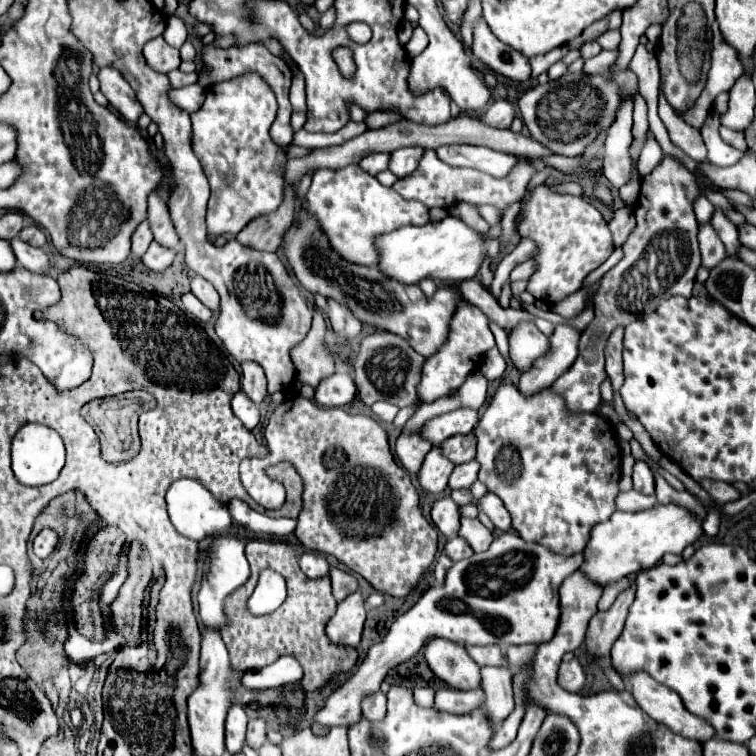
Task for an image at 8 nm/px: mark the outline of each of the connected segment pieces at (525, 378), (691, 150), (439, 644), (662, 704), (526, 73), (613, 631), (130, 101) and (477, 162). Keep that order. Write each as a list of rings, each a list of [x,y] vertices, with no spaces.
[[[558,325],[556,331],[554,331],[554,335],[550,337],[550,351],[548,351],[548,355],[538,357],[538,359],[532,363],[532,369],[528,369],[528,371],[520,377],[520,383],[518,383],[520,391],[522,391],[524,395],[534,395],[534,393],[538,393],[540,389],[550,387],[550,385],[556,381],[556,377],[560,377],[562,373],[566,373],[566,371],[572,367],[572,363],[576,361],[576,355],[578,355],[578,337],[580,337],[580,333],[578,333],[576,329],[572,329],[572,327],[568,327],[568,325]]]
[[[660,85],[660,95],[658,95],[658,115],[670,133],[670,141],[676,147],[680,147],[684,153],[688,153],[696,163],[706,161],[706,145],[702,141],[700,131],[688,127],[684,121],[680,121],[680,117],[676,117],[676,111],[664,99],[662,85]]]
[[[434,637],[424,645],[424,657],[436,677],[454,689],[476,689],[480,685],[480,667],[458,643]]]
[[[644,671],[632,673],[626,677],[626,683],[630,683],[630,691],[632,691],[636,703],[654,721],[664,723],[674,733],[696,739],[700,743],[714,737],[714,733],[712,733],[714,729],[712,729],[712,725],[708,725],[708,721],[688,713],[686,707],[682,705],[680,697],[672,689],[654,681],[648,673],[644,673]]]
[[[480,17],[474,23],[474,41],[472,41],[472,53],[486,63],[496,73],[514,79],[514,81],[526,81],[530,77],[530,63],[528,57],[516,53],[510,45],[504,45],[486,25],[486,21]]]
[[[630,577],[630,581],[632,581],[632,585],[628,585],[628,589],[624,589],[624,593],[620,593],[620,597],[616,597],[612,609],[608,609],[606,613],[596,613],[590,619],[588,633],[586,633],[586,647],[596,657],[610,657],[610,649],[624,627],[628,609],[632,605],[634,593],[636,593],[634,577]]]
[[[104,67],[104,69],[100,69],[98,79],[100,79],[100,91],[106,95],[110,105],[128,123],[136,125],[140,115],[144,113],[144,109],[142,109],[140,101],[136,101],[136,93],[132,93],[132,87],[128,85],[128,81],[124,81],[122,73],[112,67]]]
[[[444,145],[436,149],[436,153],[440,161],[452,167],[472,167],[492,177],[506,177],[520,161],[516,155],[508,155],[476,145]]]

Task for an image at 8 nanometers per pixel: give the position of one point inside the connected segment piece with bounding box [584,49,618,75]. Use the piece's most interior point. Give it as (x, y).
(599, 64)

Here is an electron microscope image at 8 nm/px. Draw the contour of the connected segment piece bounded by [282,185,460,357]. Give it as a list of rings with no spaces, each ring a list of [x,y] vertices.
[[[294,185],[294,197],[294,221],[286,229],[282,243],[284,255],[302,287],[312,295],[322,295],[348,305],[362,325],[404,337],[412,349],[416,349],[416,353],[424,357],[434,355],[448,339],[448,321],[452,319],[460,301],[456,287],[438,289],[434,295],[424,297],[424,291],[418,285],[400,285],[400,281],[392,281],[392,277],[386,277],[378,267],[364,267],[346,261],[330,247],[320,223],[304,207],[302,199],[298,197],[298,185]]]

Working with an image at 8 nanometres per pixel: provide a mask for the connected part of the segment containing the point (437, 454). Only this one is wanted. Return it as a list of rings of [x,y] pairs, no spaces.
[[[434,445],[428,455],[426,455],[426,461],[418,473],[418,481],[422,485],[424,491],[428,493],[442,493],[448,485],[448,477],[452,475],[452,469],[456,465],[452,465],[452,461],[448,461],[444,455],[442,455],[442,449],[440,445]]]

